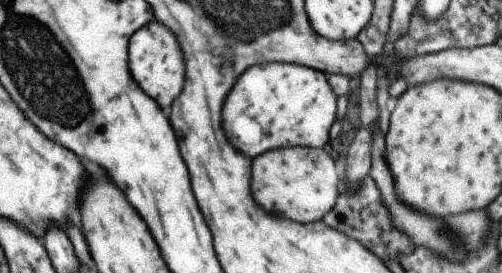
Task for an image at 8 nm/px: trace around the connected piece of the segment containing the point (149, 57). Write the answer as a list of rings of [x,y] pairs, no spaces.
[[[157,21],[153,25],[145,25],[133,33],[133,45],[129,47],[129,69],[133,69],[133,77],[137,77],[137,85],[149,93],[149,97],[157,97],[161,107],[169,107],[171,101],[179,95],[183,85],[183,59],[177,47],[175,37]]]

